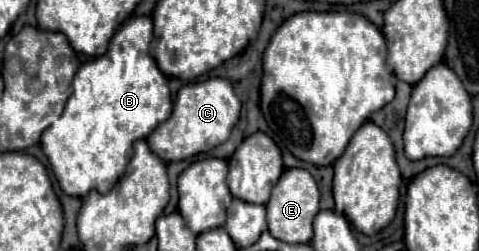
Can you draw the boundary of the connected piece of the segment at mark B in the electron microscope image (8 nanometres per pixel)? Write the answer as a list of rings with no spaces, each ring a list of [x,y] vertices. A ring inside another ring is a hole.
[[[132,16],[117,28],[115,36],[109,42],[109,50],[103,56],[83,64],[77,70],[73,78],[73,94],[67,100],[63,114],[41,136],[41,148],[65,194],[79,198],[87,196],[89,190],[107,194],[115,186],[119,176],[125,172],[133,156],[133,142],[139,138],[147,138],[151,130],[155,130],[171,114],[173,102],[171,92],[167,88],[167,78],[157,68],[155,60],[149,56],[149,44],[152,40],[152,18]]]

